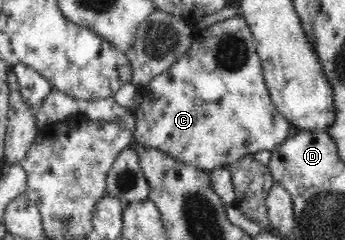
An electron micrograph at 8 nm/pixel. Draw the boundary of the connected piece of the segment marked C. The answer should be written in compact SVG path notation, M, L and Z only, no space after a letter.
M242 16L220 20L205 29L196 28L193 42L184 55L152 78L140 95L142 101L132 112L134 142L208 172L229 167L240 157L258 151L272 151L287 141L287 137L295 131L272 103L254 36Z

